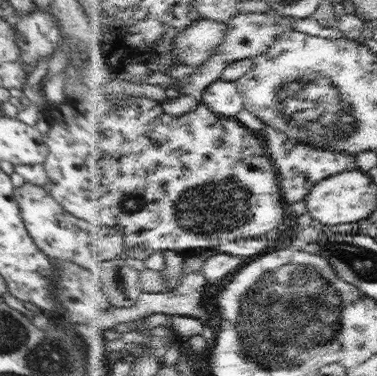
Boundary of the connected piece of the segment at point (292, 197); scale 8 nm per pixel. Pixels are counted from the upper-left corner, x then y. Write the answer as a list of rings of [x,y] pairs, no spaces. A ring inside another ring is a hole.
[[[266,125],[266,134],[268,134],[269,154],[272,155],[273,160],[276,162],[280,174],[281,186],[285,190],[288,204],[301,202],[301,200],[305,201],[319,182],[341,172],[357,168],[355,165],[357,155],[339,152],[339,150],[329,150],[327,148],[313,146],[311,143],[302,143],[290,139],[285,132],[279,128],[273,128],[273,126]]]

